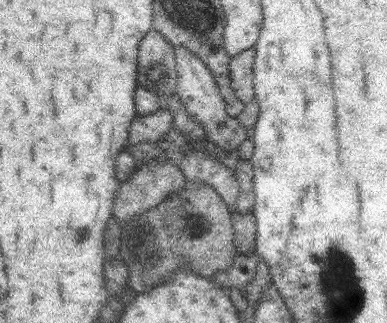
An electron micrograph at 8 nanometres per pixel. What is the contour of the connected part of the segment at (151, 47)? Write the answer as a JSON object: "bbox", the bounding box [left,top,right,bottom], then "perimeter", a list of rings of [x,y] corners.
{"bbox":[138,27,176,95],"perimeter":[[[154,27],[138,45],[138,87],[158,95],[176,95],[174,47]]]}

